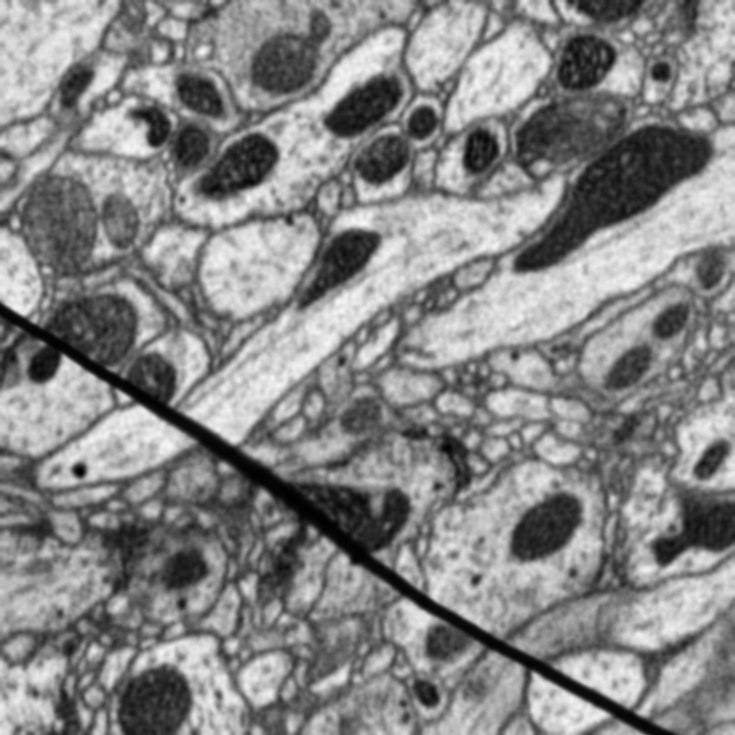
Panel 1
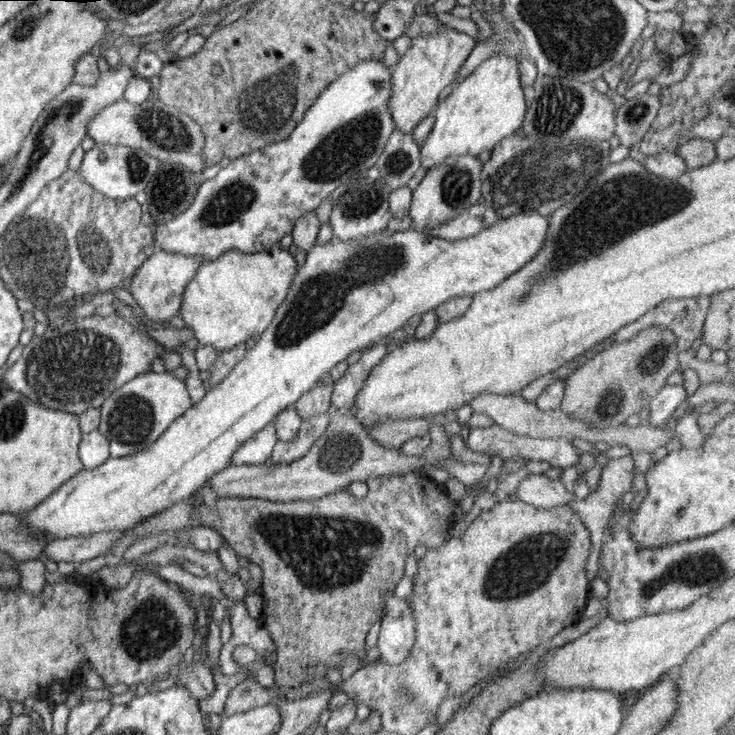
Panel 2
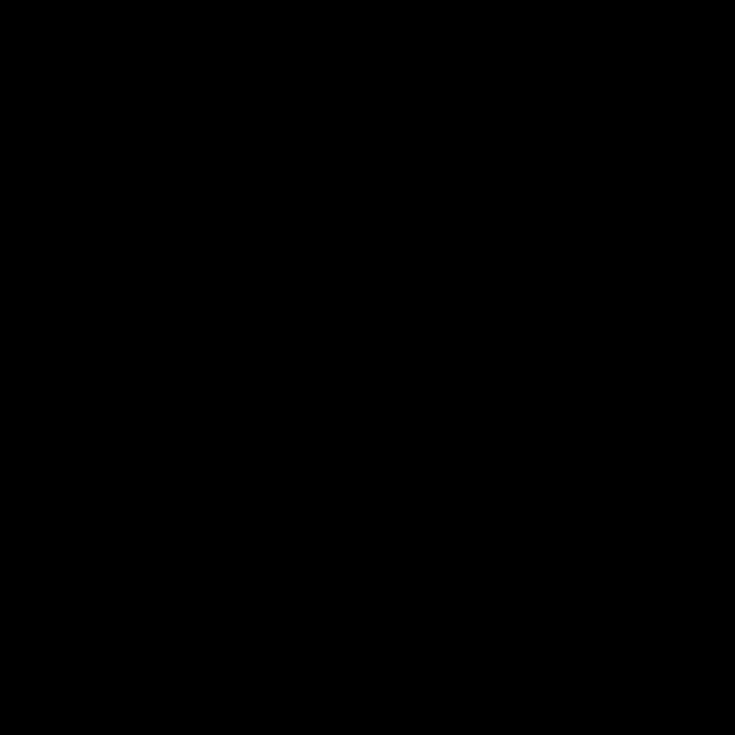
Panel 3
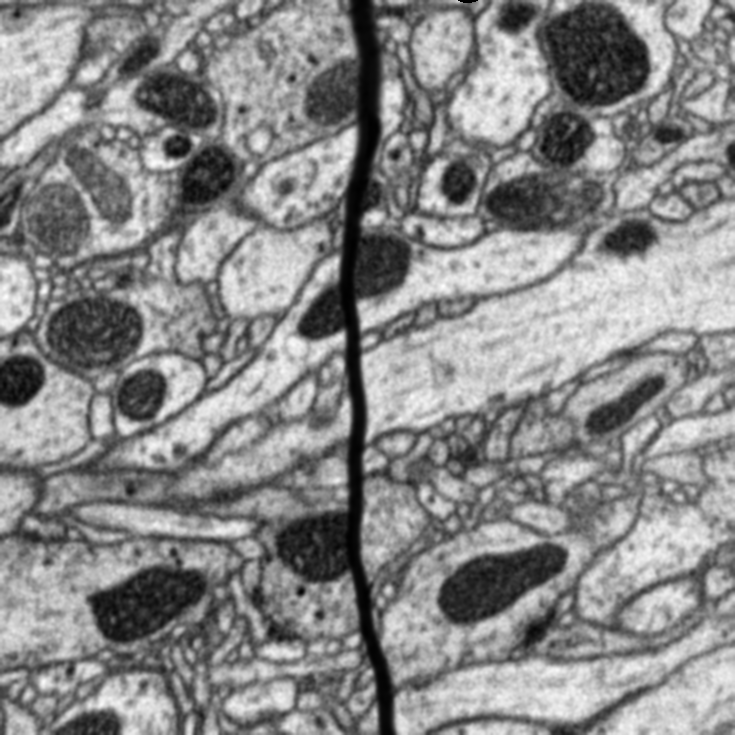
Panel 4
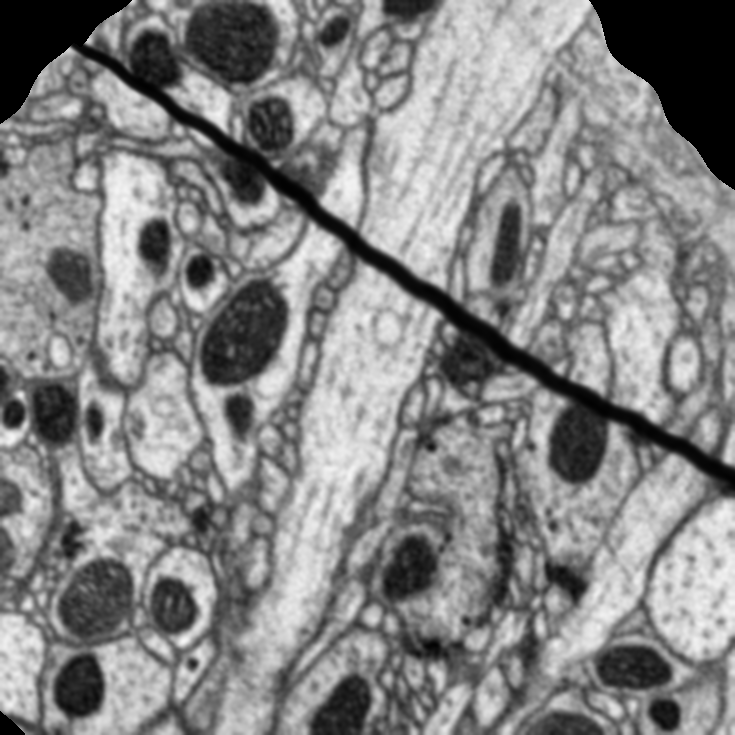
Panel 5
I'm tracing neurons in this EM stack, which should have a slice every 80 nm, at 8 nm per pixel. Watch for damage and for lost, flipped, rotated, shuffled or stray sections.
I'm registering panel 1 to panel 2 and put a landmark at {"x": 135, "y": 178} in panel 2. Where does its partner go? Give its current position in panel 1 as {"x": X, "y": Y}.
{"x": 157, "y": 137}

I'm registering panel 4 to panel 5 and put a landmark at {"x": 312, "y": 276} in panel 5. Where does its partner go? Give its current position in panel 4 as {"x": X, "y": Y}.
{"x": 437, "y": 280}

